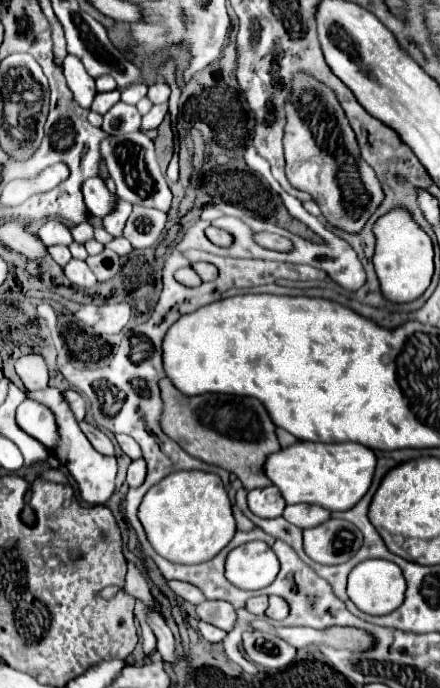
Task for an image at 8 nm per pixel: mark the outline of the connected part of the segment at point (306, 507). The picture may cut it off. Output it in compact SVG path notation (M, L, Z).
M296 504L296 506L286 506L284 518L290 524L306 530L306 528L314 528L326 522L330 518L330 510L322 506L314 506L314 504Z

